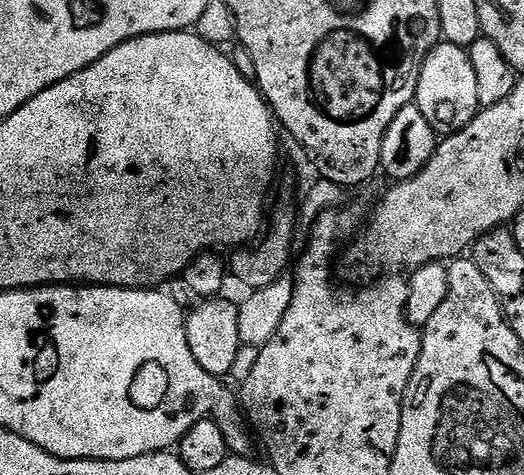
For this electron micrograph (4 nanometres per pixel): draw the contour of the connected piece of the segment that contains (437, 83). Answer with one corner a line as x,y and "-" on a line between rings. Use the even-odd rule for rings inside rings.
444,40
434,46
427,60
423,60
423,68
419,72
415,105
423,116
427,116
427,124
431,124
438,136
454,134
471,124
482,107
479,104
479,84
475,84
475,68
471,68
466,47

